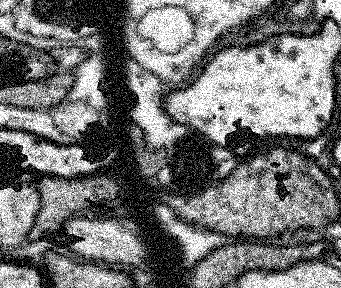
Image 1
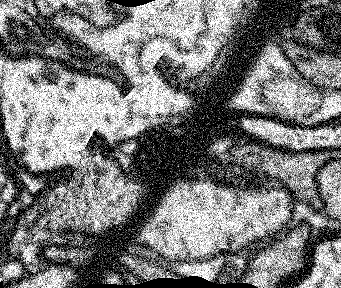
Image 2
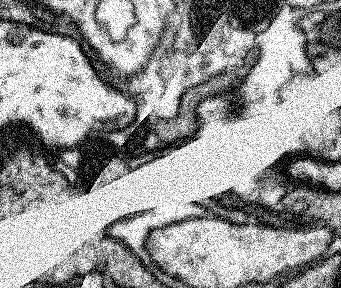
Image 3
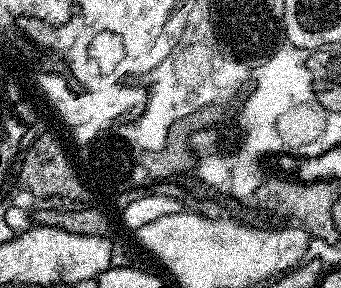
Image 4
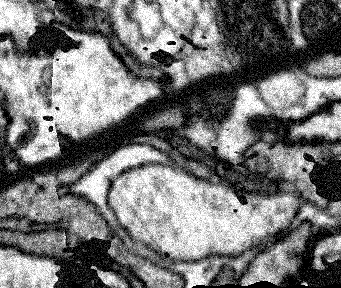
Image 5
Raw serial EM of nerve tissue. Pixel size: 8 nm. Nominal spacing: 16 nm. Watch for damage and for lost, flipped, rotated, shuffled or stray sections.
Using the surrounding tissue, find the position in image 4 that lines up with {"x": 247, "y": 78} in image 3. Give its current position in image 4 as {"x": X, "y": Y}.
{"x": 240, "y": 108}

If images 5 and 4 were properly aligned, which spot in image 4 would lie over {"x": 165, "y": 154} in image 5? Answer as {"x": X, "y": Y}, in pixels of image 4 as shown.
{"x": 180, "y": 201}

